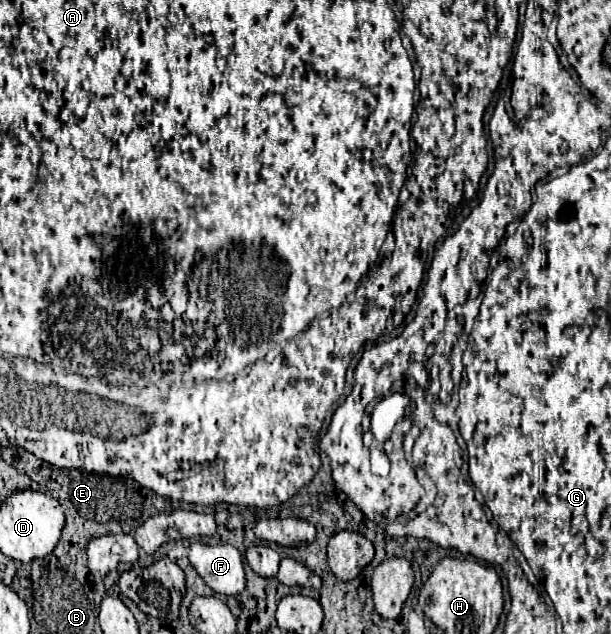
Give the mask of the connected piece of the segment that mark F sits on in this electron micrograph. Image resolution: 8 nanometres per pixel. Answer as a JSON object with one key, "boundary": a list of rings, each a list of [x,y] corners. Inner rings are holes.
{"boundary":[[[195,543],[189,547],[189,563],[217,595],[239,597],[243,593],[243,561],[241,553],[233,545]]]}

